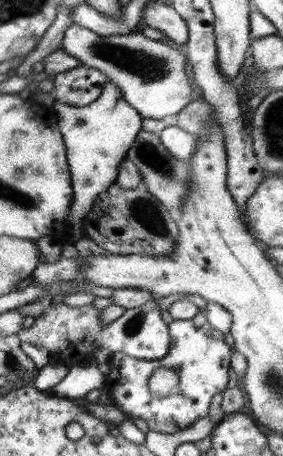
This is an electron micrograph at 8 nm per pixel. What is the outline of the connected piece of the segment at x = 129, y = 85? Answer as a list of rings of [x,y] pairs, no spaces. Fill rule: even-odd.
[[[72,23],[64,34],[62,50],[70,56],[80,60],[86,67],[97,68],[105,74],[110,81],[118,85],[122,98],[136,109],[142,118],[156,118],[162,120],[165,117],[178,114],[192,99],[197,89],[190,73],[190,65],[184,55],[184,51],[178,51],[162,41],[149,40],[142,33],[134,32],[124,35],[98,36],[94,32]]]

